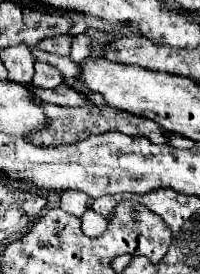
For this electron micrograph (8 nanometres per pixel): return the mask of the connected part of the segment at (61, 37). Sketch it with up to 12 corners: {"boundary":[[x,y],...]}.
{"boundary":[[58,34],[38,44],[40,50],[68,56],[72,36]]}

